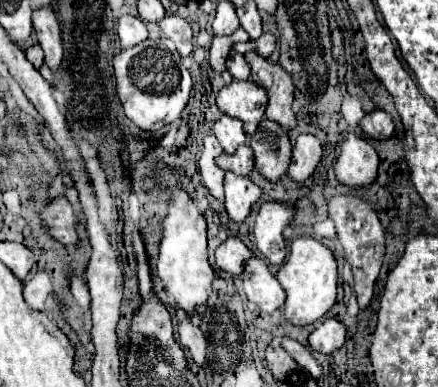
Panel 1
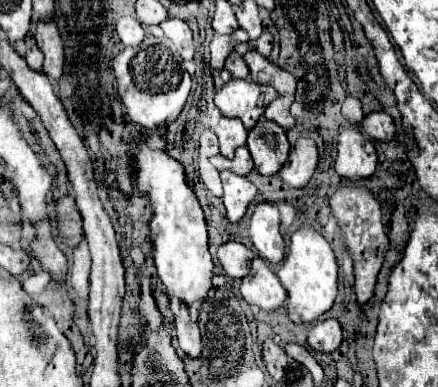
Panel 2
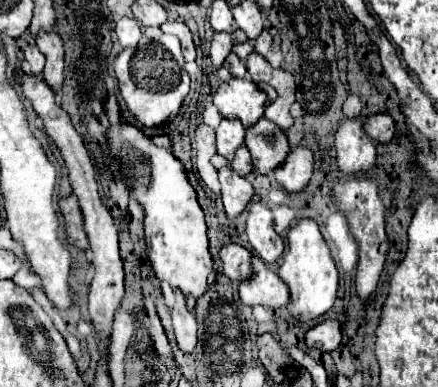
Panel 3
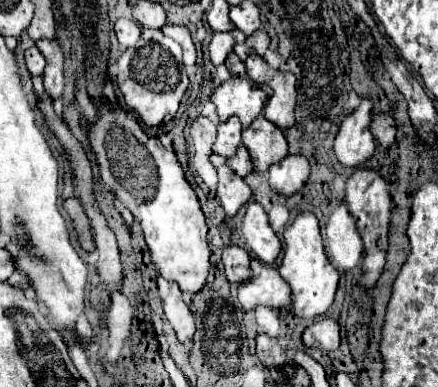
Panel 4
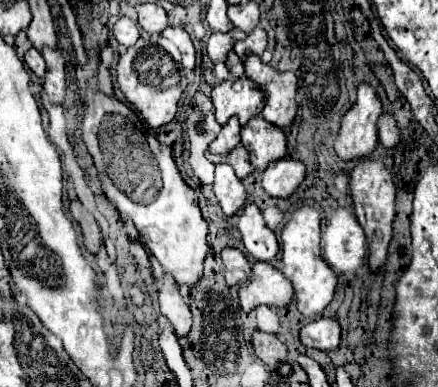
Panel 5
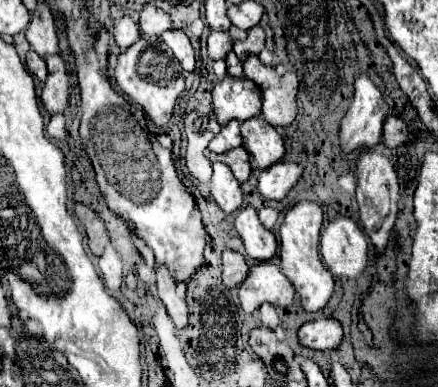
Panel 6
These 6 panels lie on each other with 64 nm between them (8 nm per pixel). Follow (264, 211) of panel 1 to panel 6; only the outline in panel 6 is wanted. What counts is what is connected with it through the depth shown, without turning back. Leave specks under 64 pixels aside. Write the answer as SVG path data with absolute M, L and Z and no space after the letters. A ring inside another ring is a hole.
M244 206L238 212L234 226L236 226L236 230L238 230L238 234L240 234L242 242L244 242L246 254L252 260L268 262L270 258L274 258L276 248L278 248L276 236L262 226L254 206Z

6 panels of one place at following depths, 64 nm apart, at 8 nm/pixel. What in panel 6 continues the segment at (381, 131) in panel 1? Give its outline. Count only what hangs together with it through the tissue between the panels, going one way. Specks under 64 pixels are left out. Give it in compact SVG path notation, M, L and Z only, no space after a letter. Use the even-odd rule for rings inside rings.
M388 116L384 120L384 132L382 132L382 144L386 148L396 148L408 140L408 126L398 116Z

